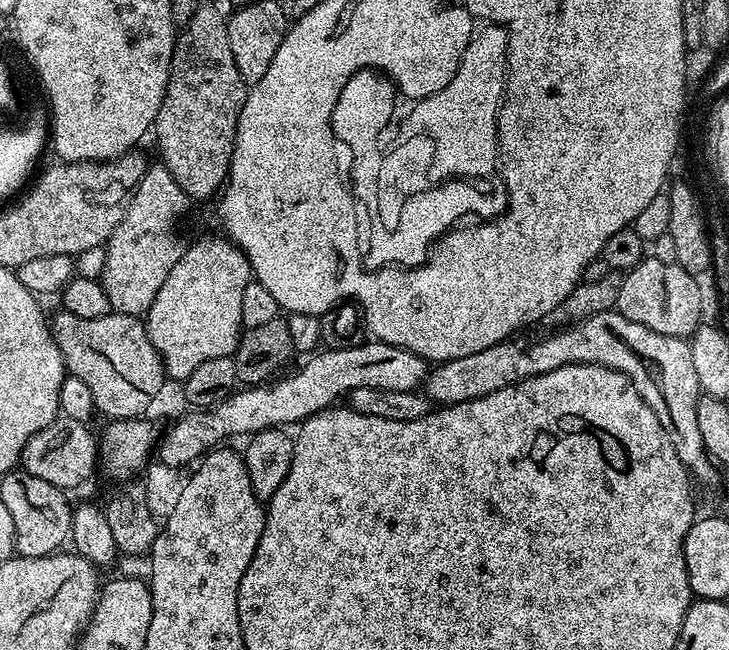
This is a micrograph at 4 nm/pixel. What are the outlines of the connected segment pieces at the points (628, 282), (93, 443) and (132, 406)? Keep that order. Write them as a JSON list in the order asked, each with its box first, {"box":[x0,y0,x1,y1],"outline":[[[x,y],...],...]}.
[{"box":[615,258,705,338],"outline":[[[645,258],[640,261],[638,266],[634,266],[629,272],[624,273],[622,291],[618,293],[615,311],[630,318],[630,322],[638,322],[658,334],[690,338],[705,319],[704,296],[700,293],[699,282],[701,281],[695,275],[687,273],[682,266],[676,263],[671,264],[670,262],[656,261],[653,258]]]},{"box":[20,418,98,490],"outline":[[[58,418],[50,426],[38,430],[26,442],[20,456],[23,471],[50,482],[50,486],[71,490],[80,488],[98,470],[98,436],[91,432],[91,427],[82,422]]]},{"box":[50,310,166,421],"outline":[[[115,310],[107,312],[102,318],[78,318],[78,314],[73,312],[57,312],[57,316],[53,315],[50,320],[52,337],[62,354],[65,369],[74,378],[82,378],[82,382],[90,390],[97,413],[101,417],[108,416],[109,421],[143,417],[147,413],[144,411],[155,402],[156,395],[166,385],[164,363],[158,350],[154,350],[154,342],[150,342],[145,321],[141,317]]]}]

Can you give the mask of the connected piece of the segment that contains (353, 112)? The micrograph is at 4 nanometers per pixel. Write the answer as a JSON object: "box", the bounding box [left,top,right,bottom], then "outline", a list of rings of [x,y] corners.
{"box":[332,70,404,229],"outline":[[[365,70],[363,72],[355,72],[346,82],[346,86],[342,86],[342,94],[338,94],[338,102],[334,106],[334,114],[332,115],[332,132],[335,134],[337,141],[341,145],[344,144],[352,151],[352,180],[350,176],[350,184],[354,189],[354,196],[357,201],[364,203],[366,214],[366,224],[369,229],[374,227],[374,222],[386,222],[386,202],[390,198],[394,198],[400,188],[404,186],[402,174],[396,170],[388,170],[384,166],[380,166],[378,162],[374,162],[374,130],[381,128],[395,128],[398,123],[398,111],[396,112],[396,100],[398,101],[398,92],[391,80],[387,76],[376,70]]]}

